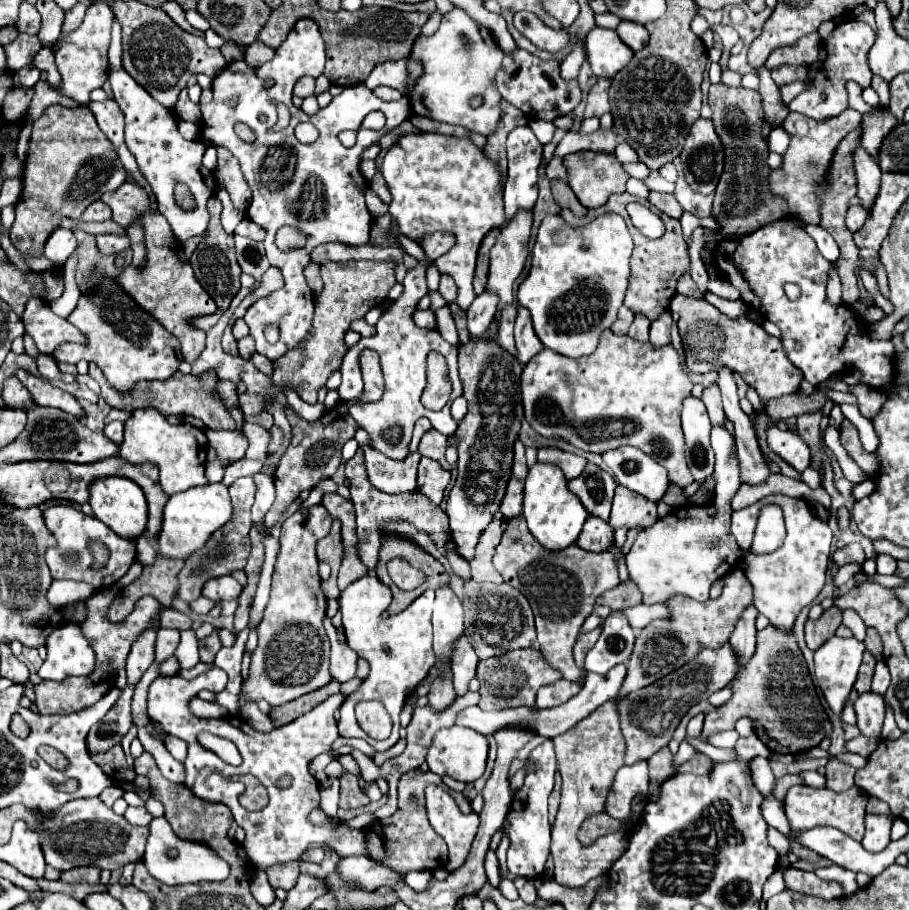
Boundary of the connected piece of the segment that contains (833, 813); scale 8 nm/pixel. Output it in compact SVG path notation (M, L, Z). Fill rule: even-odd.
M793 786L785 798L785 814L787 814L793 830L807 830L807 828L825 824L825 826L833 826L861 842L865 833L864 820L867 800L869 800L869 796L857 786L853 786L845 792L833 792L829 788L815 790L809 786Z

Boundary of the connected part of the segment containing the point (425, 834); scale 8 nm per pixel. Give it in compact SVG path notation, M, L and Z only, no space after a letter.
M421 770L405 772L399 780L399 808L397 808L397 814L393 814L393 818L375 820L365 830L367 832L367 844L369 844L369 858L373 858L377 862L385 862L389 868L393 868L397 874L401 874L401 878L405 878L405 874L411 872L411 870L431 870L433 872L437 868L445 868L445 864L447 864L447 844L431 828L431 824L427 820L427 812L425 812L423 790L425 790L427 784L437 784L437 786L445 788L455 798L457 806L465 814L471 812L469 800L461 792L455 792L455 790L447 788L437 774L421 772Z

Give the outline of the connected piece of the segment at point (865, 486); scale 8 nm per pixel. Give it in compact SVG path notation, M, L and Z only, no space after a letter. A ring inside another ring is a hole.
M867 478L865 482L861 482L861 484L857 484L857 486L853 488L853 496L855 496L855 500L861 500L861 498L865 498L865 496L873 494L875 490L877 490L877 484L875 484L875 480Z

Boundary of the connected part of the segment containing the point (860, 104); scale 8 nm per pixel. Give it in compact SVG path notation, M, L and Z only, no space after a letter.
M849 82L849 108L861 112L861 114L869 114L871 106L865 104L865 100L861 98L861 88L855 82Z

